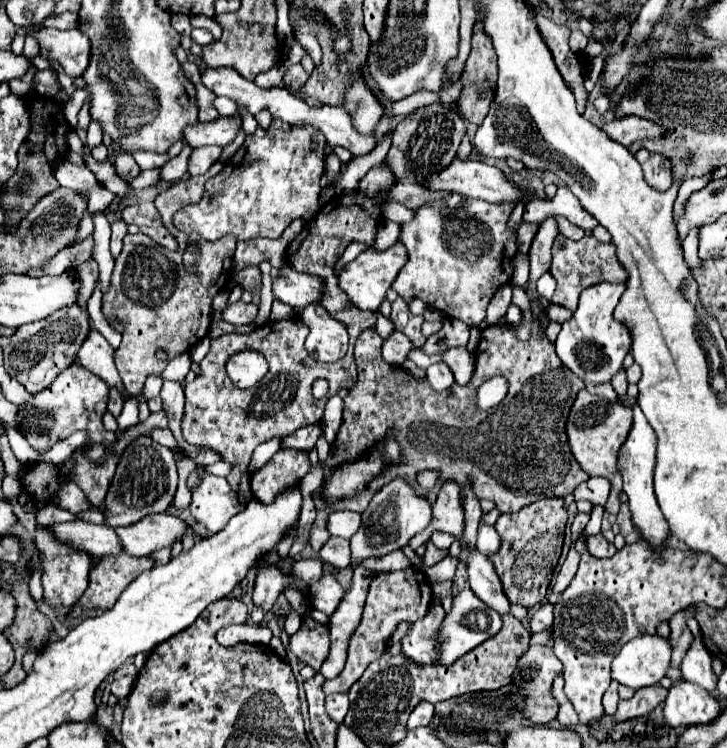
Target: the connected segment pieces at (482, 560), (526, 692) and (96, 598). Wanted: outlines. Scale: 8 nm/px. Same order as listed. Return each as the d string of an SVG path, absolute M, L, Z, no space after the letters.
M477 549L469 551L467 555L467 573L469 573L469 585L473 593L483 603L493 607L501 615L509 613L509 601L503 593L499 577L495 575L491 561L485 555L481 555Z
M529 645L527 653L523 653L523 657L519 657L515 673L511 675L511 685L517 693L521 693L525 697L525 705L523 705L521 713L533 725L549 725L557 717L559 703L555 701L551 687L553 687L553 679L561 673L563 673L563 663L555 657L553 649L549 649L549 647Z
M127 553L107 555L101 563L89 573L89 587L79 599L83 609L107 611L115 605L123 589L143 571L149 571L155 565L151 557L129 557Z

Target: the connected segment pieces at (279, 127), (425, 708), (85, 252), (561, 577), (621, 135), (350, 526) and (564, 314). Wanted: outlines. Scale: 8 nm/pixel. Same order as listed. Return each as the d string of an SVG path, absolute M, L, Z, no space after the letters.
M277 117L269 125L269 129L257 127L253 135L245 137L245 143L235 151L235 155L225 163L225 169L215 177L207 179L205 195L195 207L183 207L175 213L173 225L191 235L197 233L205 241L217 241L225 235L235 235L237 241L249 241L257 237L277 239L285 227L291 225L295 219L309 221L319 211L319 195L321 195L321 177L325 169L323 149L327 147L327 139L319 129L295 129Z
M421 701L413 709L413 713L409 715L407 729L415 729L415 727L421 727L421 725L429 725L431 723L431 717L433 717L433 705L427 703L427 701Z
M87 237L83 243L59 251L51 261L47 261L47 265L43 269L31 269L25 275L29 275L29 277L45 277L45 275L61 275L69 267L75 269L75 267L79 267L83 261L87 261L91 257L91 245L93 245L93 239Z
M571 548L565 562L563 563L561 570L558 573L555 585L553 587L553 593L561 593L570 584L573 579L580 562L580 555L575 548Z
M633 115L605 123L603 131L613 141L619 141L623 147L629 147L633 141L639 141L639 139L657 139L665 135L665 131L659 125Z
M335 511L327 517L329 535L351 539L361 525L361 515L353 511Z
M549 305L549 307L547 307L547 315L549 315L549 319L551 319L551 321L563 323L563 321L567 321L573 313L571 313L569 309L561 307L561 305Z

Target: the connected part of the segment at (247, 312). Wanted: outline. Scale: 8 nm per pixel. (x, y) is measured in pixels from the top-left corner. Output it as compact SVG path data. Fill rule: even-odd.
M237 301L237 303L229 305L221 313L221 319L231 323L231 325L249 325L249 323L253 323L255 317L257 317L257 305L243 303L243 301Z

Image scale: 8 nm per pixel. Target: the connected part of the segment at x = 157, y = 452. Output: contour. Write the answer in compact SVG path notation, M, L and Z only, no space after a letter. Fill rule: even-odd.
M147 435L137 437L123 451L121 461L117 463L115 477L111 481L111 489L107 491L107 497L103 501L105 525L109 527L131 525L145 515L163 513L173 503L175 491L177 491L177 465L173 453L155 443Z

